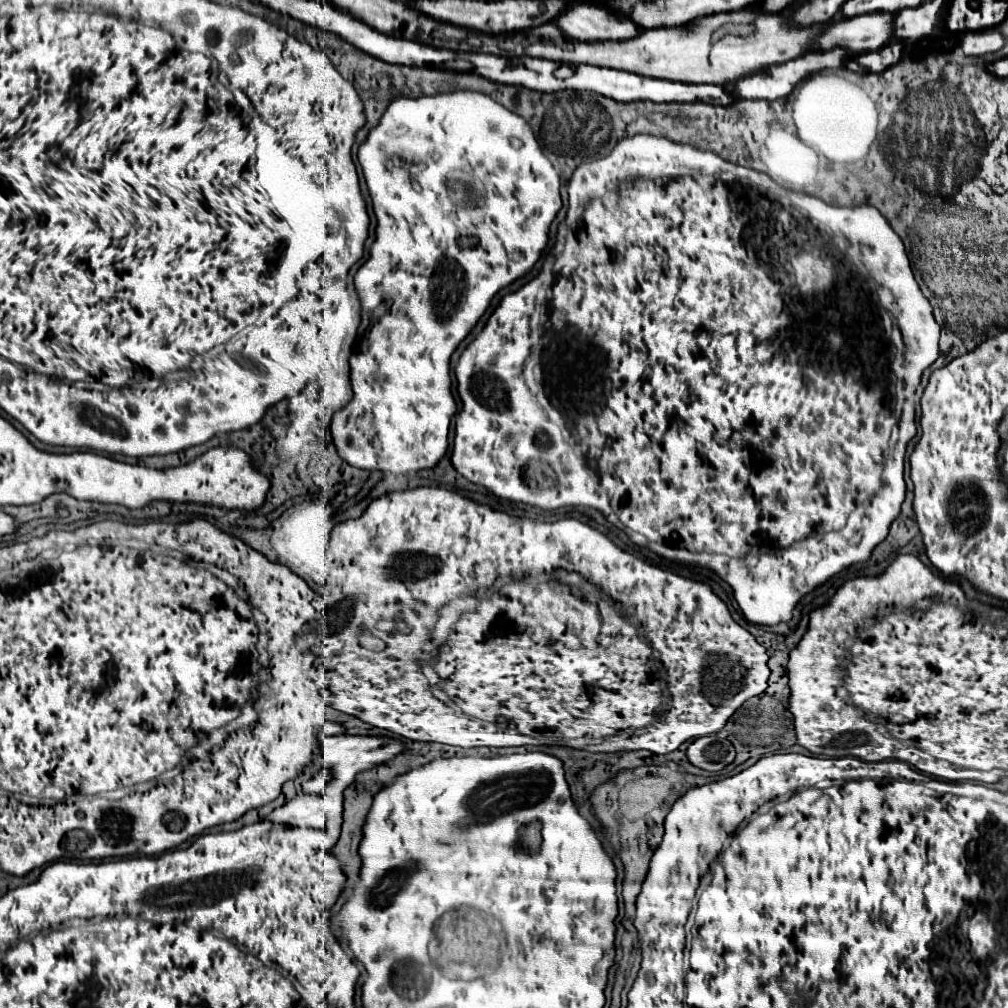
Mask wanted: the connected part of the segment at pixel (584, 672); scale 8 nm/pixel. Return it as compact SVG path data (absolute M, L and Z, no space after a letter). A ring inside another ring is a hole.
M424 486L424 487L417 487L417 488L415 488L415 490L403 490L403 492L391 492L391 494L387 494L387 496L381 496L381 498L377 498L377 500L373 500L373 502L371 502L371 504L369 504L369 508L367 508L367 510L365 510L365 514L363 514L363 516L361 516L361 518L355 518L355 520L345 520L345 522L341 522L341 524L337 524L337 526L335 526L335 528L333 528L333 532L331 532L331 542L329 542L329 544L328 544L328 548L327 548L327 553L326 553L326 555L325 555L325 560L333 560L333 561L335 561L335 562L334 562L334 563L335 563L335 566L333 566L333 572L331 572L331 576L329 576L329 580L327 580L327 584L325 584L325 586L323 586L323 590L321 590L321 592L323 592L323 596L325 596L325 600L327 600L327 602L329 602L329 608L327 608L327 612L329 612L329 624L331 624L331 632L329 632L329 636L325 636L325 638L323 638L323 652L321 652L321 660L323 660L323 664L325 664L325 668L327 668L327 672L329 672L329 686L331 686L331 692L333 692L333 696L331 696L331 706L333 706L333 708L337 708L337 710L341 710L341 712L345 712L345 714L353 714L353 716L359 716L359 718L361 718L361 720L365 720L365 722L369 722L369 724L371 724L371 726L377 726L377 728L385 728L385 730L389 730L389 732L393 732L393 734L397 734L397 736L401 736L401 738L409 738L409 740L421 740L421 742L441 742L441 744L453 744L453 746L461 746L461 748L473 748L473 746L495 746L495 748L499 748L499 746L525 746L525 745L535 745L535 746L538 746L538 745L546 745L546 746L550 746L550 745L563 745L563 746L568 746L568 747L570 747L570 748L575 748L575 749L580 749L580 750L585 750L585 751L588 751L588 752L592 752L592 753L593 753L593 752L617 752L617 750L639 750L639 748L645 748L645 750L651 750L651 752L655 752L655 754L669 754L669 752L673 752L673 750L677 750L677 748L679 748L679 746L681 746L681 744L683 744L683 742L685 742L685 740L689 740L689 738L701 738L701 736L707 736L707 734L713 734L713 732L719 732L719 730L721 730L721 728L723 728L723 726L725 726L725 722L727 722L727 720L729 720L729 718L731 718L731 716L733 716L733 712L735 712L735 710L737 710L737 708L739 708L739 706L741 706L741 704L743 704L743 702L745 702L745 700L747 700L747 698L751 698L751 696L757 696L757 694L761 694L761 692L763 692L763 690L765 690L765 688L767 688L767 680L769 680L769 674L771 674L771 670L769 670L769 666L767 666L767 660L769 660L769 656L767 656L767 652L765 652L765 648L763 648L763 646L761 646L761 644L759 644L759 642L757 642L757 640L755 640L755 638L753 638L753 636L751 636L751 634L749 634L749 632L747 632L747 630L745 630L745 628L741 628L741 626L739 626L739 624L737 624L737 622L735 622L735 620L733 620L733 618L731 618L731 612L729 612L729 608L727 608L727 606L725 606L725 602L723 602L723 600L721 600L721 598L719 598L719 596L717 596L717 594L715 594L715 592L713 592L713 590L711 590L711 588L709 588L709 586L707 586L707 584L703 584L703 582L695 582L695 580L689 580L689 578L683 578L683 576L677 576L677 574L673 574L673 572L669 572L669 570L661 570L661 568L657 568L657 566L651 566L651 564L647 564L647 562L643 562L643 560L639 560L639 558L638 558L638 557L636 557L636 556L634 556L634 555L633 555L633 554L630 554L630 553L628 553L628 552L623 552L623 550L621 550L621 548L617 548L617 546L615 546L615 544L613 544L613 542L611 542L611 540L610 540L610 539L609 539L609 538L608 538L608 536L606 536L606 535L605 535L605 534L603 534L603 533L601 533L601 532L599 532L599 530L595 530L595 528L591 528L591 526L589 526L589 525L587 525L587 524L586 524L586 523L583 523L583 522L581 522L581 521L579 521L579 520L577 520L577 519L575 519L575 518L570 518L570 517L567 517L567 518L563 518L563 519L561 519L561 520L559 520L559 521L556 521L556 522L553 522L553 524L545 524L545 522L535 522L535 520L527 520L527 518L511 518L511 516L507 516L507 514L503 514L503 512L495 512L495 510L491 510L491 508L489 508L489 506L481 506L481 504L475 504L475 502L471 502L471 500L467 500L467 498L463 498L463 495L462 495L462 494L460 494L460 493L459 493L459 492L458 492L458 491L456 491L456 490L454 490L454 489L450 489L450 488L449 488L449 489L448 489L448 488L446 488L446 487L439 487L439 486ZM557 569L565 569L565 570L567 570L567 571L571 571L571 572L577 572L577 574L579 574L579 576L581 576L581 578L584 578L584 579L586 579L586 580L587 580L587 582L591 582L591 584L593 584L593 586L597 586L597 588L600 588L600 589L601 589L601 590L602 590L602 591L603 591L603 592L606 592L606 593L607 593L607 594L608 594L608 595L609 595L609 596L610 596L610 597L611 597L611 598L612 598L612 600L614 600L614 601L615 601L615 602L617 602L617 604L609 604L609 602L607 602L607 600L593 600L593 598L591 598L591 600L589 600L589 598L583 598L583 596L575 596L575 594L571 594L571 590L569 590L569 588L567 588L567 586L563 586L563 584L559 584L559 582L557 582L557 580L556 580L556 577L555 577L555 575L554 575L554 574L553 574L553 573L554 573L554 571L553 571L553 570L557 570ZM479 588L491 588L491 590L489 590L489 594L487 594L487 596L485 596L485 598L483 598L483 600L481 600L481 604L479 604L479 600L477 600L477 598L475 598L475 597L476 597L476 593L477 593L477 590L478 590L478 589L479 589ZM619 604L623 604L623 606L625 606L625 610L627 610L627 614L629 614L629 616L631 616L631 618L633 618L633 620L635 620L635 622L637 622L637 624L639 624L639 628L641 628L641 632L643 632L643 634L645 634L645 638L647 638L647 640L643 640L643 634L641 634L641 632L639 632L639 628L637 628L637 626L635 626L635 624L633 624L633 622L627 622L627 618L623 618L623 610L621 610L621 606L619 606ZM363 628L365 628L365 634L369 634L369 636L375 636L375 638L379 638L379 640L383 640L383 642L385 642L385 648L383 648L383 650L367 650L367 648L365 648L365 646L361 646L361 640L359 640L359 638L361 638L361 634L363 634ZM431 632L433 632L433 642L435 642L435 644L437 644L437 646L441 646L441 644L445 644L445 640L447 640L447 636L449 636L449 632L451 632L451 636L449 636L449 640L447 640L447 644L445 644L445 646L443 646L443 648L441 648L441 650L439 650L439 657L438 657L438 656L436 656L436 657L435 657L435 658L434 658L434 660L433 660L433 656L435 656L435 652L437 652L437 646L435 646L435 644L433 644L433 642L431 642ZM655 650L659 650L659 660L661 660L661 664L659 664L659 662L655 662L655 660L653 660L653 652L655 652ZM659 666L663 666L663 668L665 668L665 672L667 672L667 698L669 698L669 700L671 700L671 702L673 702L673 704L671 704L671 708L669 708L669 710L667 710L667 716L659 716L659 714L661 714L661 712L663 712L663 710L665 710L665 704L663 704L663 700L661 700L661 696L663 696L663 686L661 686L661 682L659 682L659 676L661 676L661 672L659 672ZM454 702L455 702L455 704L457 704L457 708L459 708L459 710L461 710L461 712L463 712L463 714L467 714L467 716L455 716L455 712L453 712L453 708L449 708L449 706L451 706L451 707L454 707L454 708L455 708L455 704L454 704Z

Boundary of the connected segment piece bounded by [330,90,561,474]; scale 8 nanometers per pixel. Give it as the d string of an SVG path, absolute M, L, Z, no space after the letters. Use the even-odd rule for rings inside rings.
M453 92L453 94L437 94L437 96L423 96L423 98L399 98L389 104L385 110L383 118L379 120L379 126L373 128L365 140L363 146L359 146L359 162L363 166L365 182L373 200L373 210L377 216L377 238L369 250L369 260L357 270L355 274L355 288L361 298L363 306L363 326L369 326L369 314L385 304L387 314L383 314L373 326L369 334L369 346L357 346L350 356L350 382L353 386L353 400L341 408L339 412L333 414L333 422L330 424L330 432L339 452L339 456L349 462L355 468L365 468L365 470L381 470L381 472L417 472L425 468L433 468L447 452L447 432L449 432L449 422L451 416L457 412L455 400L451 394L451 376L449 376L449 356L455 352L455 348L461 344L461 340L471 332L471 328L477 324L477 320L483 316L487 310L491 298L505 286L509 286L513 280L525 276L533 264L539 260L543 248L547 246L549 240L549 224L553 222L555 214L561 208L561 178L555 172L553 164L545 158L541 152L531 126L517 114L509 112L501 104L497 104L493 98L479 94L479 92ZM449 170L463 170L469 174L475 174L483 184L485 184L485 198L483 198L483 208L463 208L455 206L449 200L447 194L447 172Z

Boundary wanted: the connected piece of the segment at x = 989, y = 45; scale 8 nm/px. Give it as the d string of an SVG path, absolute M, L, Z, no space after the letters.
M997 28L983 30L983 32L965 32L961 34L959 48L965 56L983 56L989 52L997 52L1005 44L1003 36Z

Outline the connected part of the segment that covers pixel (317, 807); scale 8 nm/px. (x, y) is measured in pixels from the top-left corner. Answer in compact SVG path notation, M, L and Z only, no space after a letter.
M301 794L295 796L281 808L275 808L267 818L273 822L283 822L291 826L307 826L307 828L325 828L325 814L321 808L319 794Z

